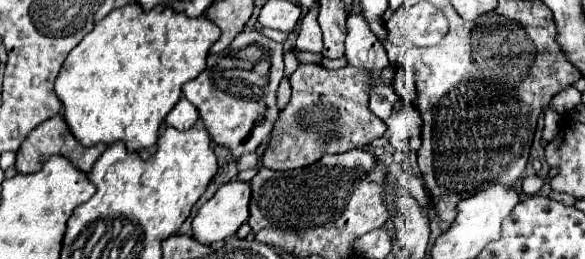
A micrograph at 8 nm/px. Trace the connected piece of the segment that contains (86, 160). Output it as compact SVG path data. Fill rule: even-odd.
M58 113L58 115L54 115L52 119L46 119L44 123L40 123L40 125L24 139L24 143L22 143L20 149L16 151L16 169L18 169L18 173L34 173L34 171L38 171L38 167L40 167L44 161L48 161L48 157L52 157L52 155L64 155L64 157L68 157L78 169L90 171L90 169L94 167L96 159L104 153L106 147L108 147L108 145L104 145L104 143L98 143L96 147L84 147L84 145L76 143L76 137L72 135L72 131L68 131L68 125L64 123L64 117Z

